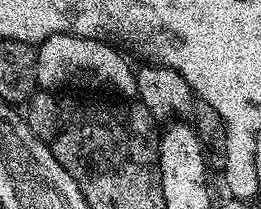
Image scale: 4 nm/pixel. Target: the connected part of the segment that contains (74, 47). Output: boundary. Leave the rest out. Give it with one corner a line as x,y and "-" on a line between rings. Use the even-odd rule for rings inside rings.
52,35
36,47
36,81
50,92
56,87
85,87
88,93
113,91
116,97
132,97
136,95
136,71
124,58
123,50
104,39

